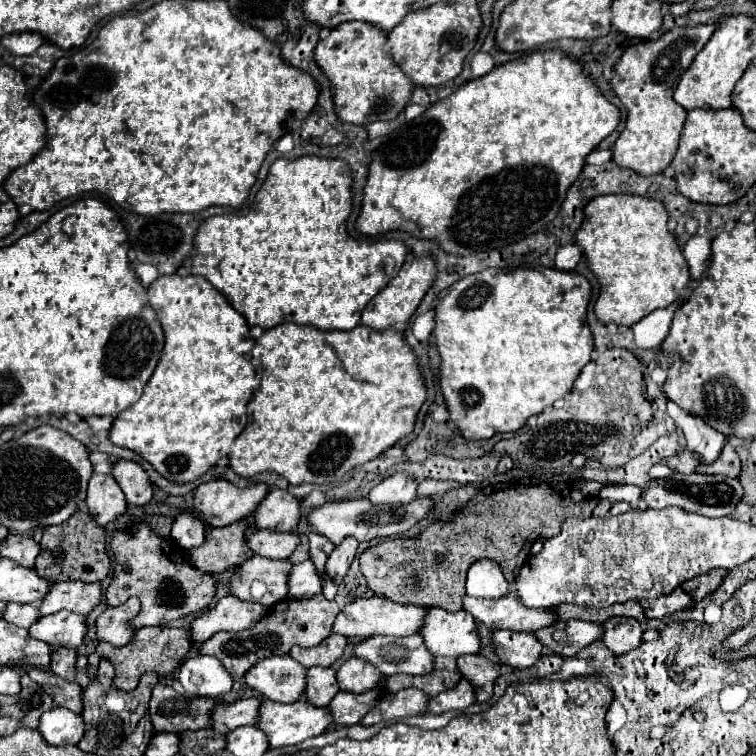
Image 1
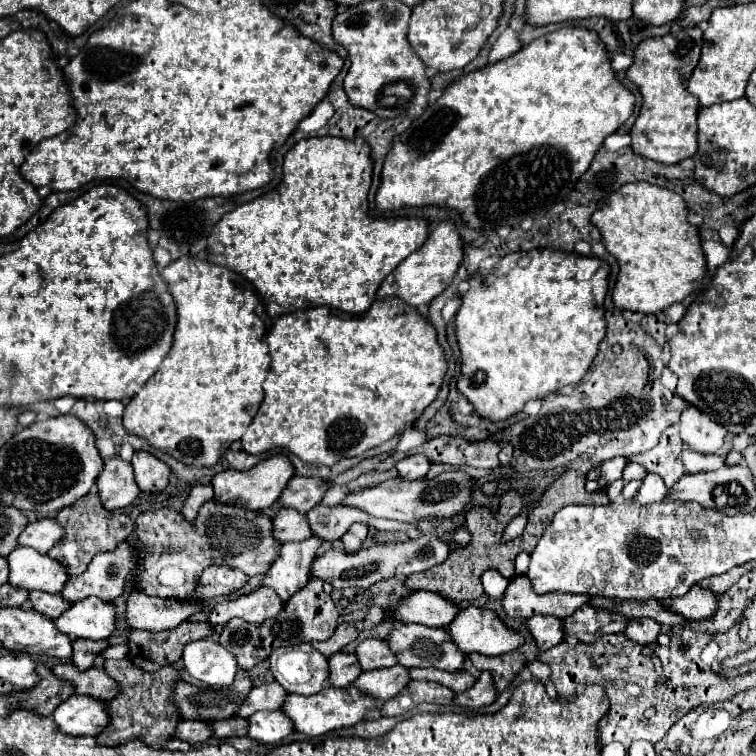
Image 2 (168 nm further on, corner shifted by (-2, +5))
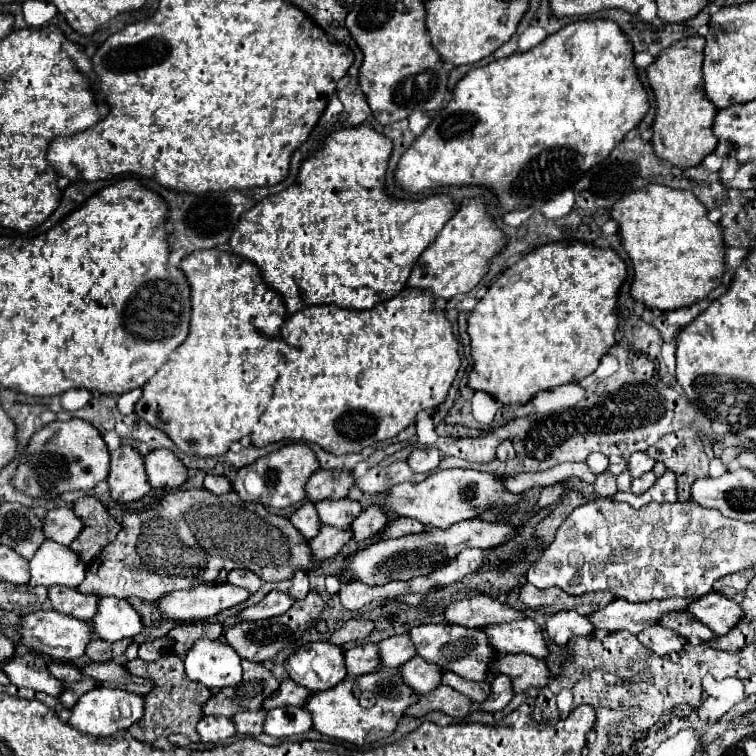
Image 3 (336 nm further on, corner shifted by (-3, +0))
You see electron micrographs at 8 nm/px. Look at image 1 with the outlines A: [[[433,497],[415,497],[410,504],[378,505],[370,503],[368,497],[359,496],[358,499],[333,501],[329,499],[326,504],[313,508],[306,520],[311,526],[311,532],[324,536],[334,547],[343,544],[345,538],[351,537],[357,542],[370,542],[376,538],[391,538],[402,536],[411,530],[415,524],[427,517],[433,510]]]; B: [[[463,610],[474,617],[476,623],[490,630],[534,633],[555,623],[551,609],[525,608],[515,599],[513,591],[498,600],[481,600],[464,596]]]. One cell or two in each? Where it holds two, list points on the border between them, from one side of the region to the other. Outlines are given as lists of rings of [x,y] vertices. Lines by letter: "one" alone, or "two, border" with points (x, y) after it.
A: one
B: one

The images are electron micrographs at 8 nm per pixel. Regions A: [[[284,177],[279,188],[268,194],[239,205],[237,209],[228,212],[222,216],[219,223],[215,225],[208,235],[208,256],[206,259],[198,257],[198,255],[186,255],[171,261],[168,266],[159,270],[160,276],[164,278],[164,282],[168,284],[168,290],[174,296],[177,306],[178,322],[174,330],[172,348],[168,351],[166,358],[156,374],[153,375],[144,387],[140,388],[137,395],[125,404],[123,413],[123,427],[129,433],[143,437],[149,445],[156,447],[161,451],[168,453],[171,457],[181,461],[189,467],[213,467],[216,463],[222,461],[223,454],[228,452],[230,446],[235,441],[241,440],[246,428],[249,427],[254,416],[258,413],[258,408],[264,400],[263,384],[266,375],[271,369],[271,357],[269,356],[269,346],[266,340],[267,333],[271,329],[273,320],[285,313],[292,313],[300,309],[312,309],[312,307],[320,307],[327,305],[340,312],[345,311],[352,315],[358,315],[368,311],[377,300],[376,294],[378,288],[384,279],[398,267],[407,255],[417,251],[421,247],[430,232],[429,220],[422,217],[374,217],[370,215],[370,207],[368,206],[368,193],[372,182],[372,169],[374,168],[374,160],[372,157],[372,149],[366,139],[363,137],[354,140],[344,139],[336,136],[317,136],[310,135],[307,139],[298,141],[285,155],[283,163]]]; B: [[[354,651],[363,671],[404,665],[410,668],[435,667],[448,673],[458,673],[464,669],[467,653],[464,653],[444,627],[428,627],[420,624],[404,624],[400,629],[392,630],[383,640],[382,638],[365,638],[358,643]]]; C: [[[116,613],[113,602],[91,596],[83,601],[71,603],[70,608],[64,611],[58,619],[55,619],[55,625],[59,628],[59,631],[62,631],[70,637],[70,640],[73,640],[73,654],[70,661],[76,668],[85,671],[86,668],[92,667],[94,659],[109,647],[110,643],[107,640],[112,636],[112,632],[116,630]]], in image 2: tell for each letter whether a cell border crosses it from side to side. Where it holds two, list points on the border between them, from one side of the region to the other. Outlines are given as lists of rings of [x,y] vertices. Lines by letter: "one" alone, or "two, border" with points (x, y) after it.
A: two, border (207, 257), (215, 264), (222, 264), (241, 274), (253, 286), (265, 311), (273, 319)
B: two, border (384, 640), (395, 655), (398, 663)
C: two, border (73, 640), (78, 637), (106, 640)

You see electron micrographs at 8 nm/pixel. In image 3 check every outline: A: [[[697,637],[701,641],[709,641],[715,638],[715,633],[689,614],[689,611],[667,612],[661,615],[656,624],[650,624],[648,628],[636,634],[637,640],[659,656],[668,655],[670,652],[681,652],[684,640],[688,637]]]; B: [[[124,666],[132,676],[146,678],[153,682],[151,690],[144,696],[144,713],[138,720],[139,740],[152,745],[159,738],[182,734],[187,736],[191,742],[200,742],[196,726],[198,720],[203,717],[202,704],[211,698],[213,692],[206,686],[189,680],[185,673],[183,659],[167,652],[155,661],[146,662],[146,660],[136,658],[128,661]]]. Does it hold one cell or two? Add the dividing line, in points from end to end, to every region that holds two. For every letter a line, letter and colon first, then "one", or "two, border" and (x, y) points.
A: two, border (656, 624), (658, 623), (662, 627), (672, 629), (683, 640)
B: one

